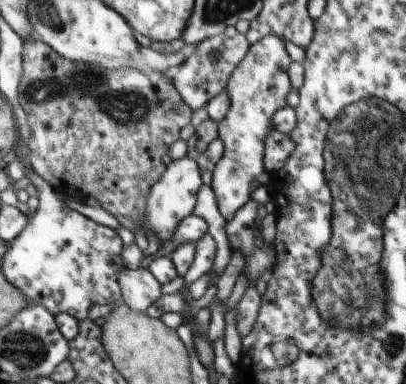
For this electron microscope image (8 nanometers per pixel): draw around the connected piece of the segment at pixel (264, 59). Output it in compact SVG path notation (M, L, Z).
M271 34L263 37L261 41L257 41L257 43L249 47L249 51L247 51L245 57L235 66L227 82L226 89L227 93L229 93L231 103L225 117L218 123L218 138L223 141L224 152L223 157L221 157L215 166L210 185L215 193L219 211L226 221L233 219L233 215L245 203L252 199L251 194L257 187L261 187L261 185L265 187L271 181L272 173L265 169L265 163L263 163L265 139L267 139L271 131L275 131L275 127L273 127L273 115L279 109L288 106L287 95L291 91L292 86L289 82L287 69L291 62L292 60L286 51L283 38Z

